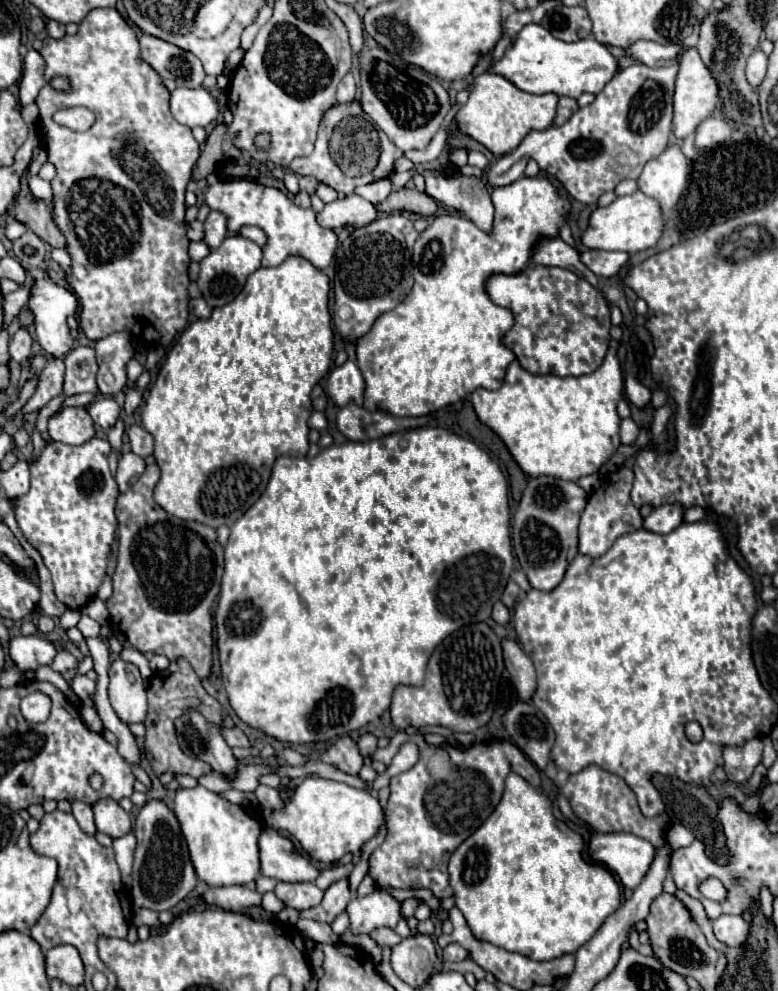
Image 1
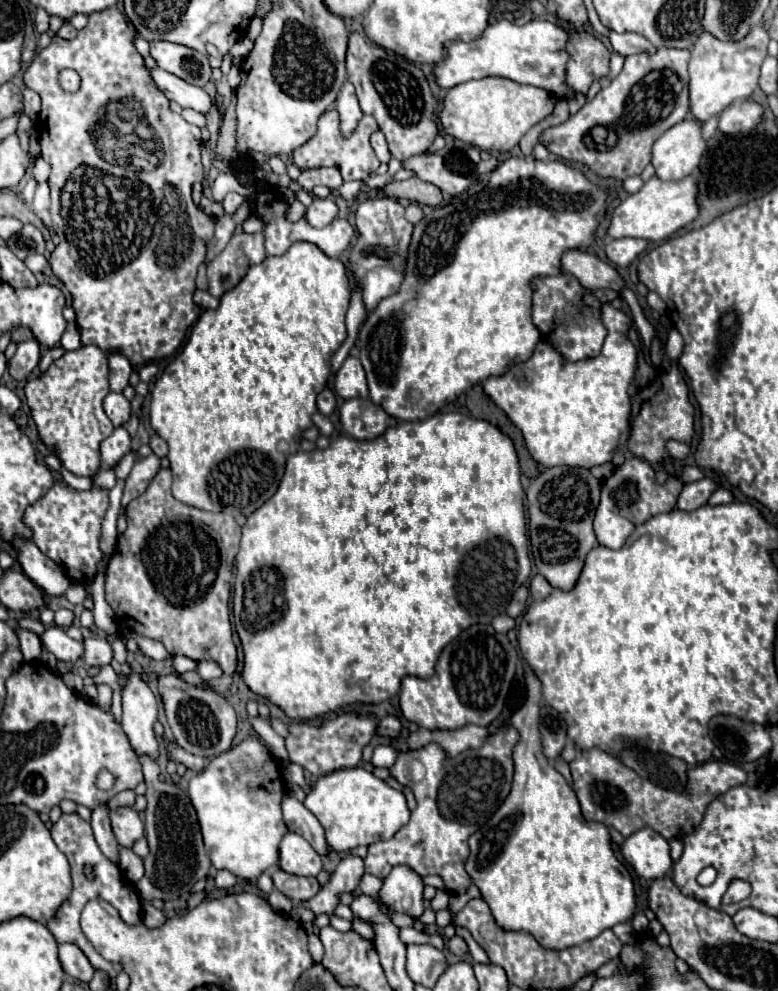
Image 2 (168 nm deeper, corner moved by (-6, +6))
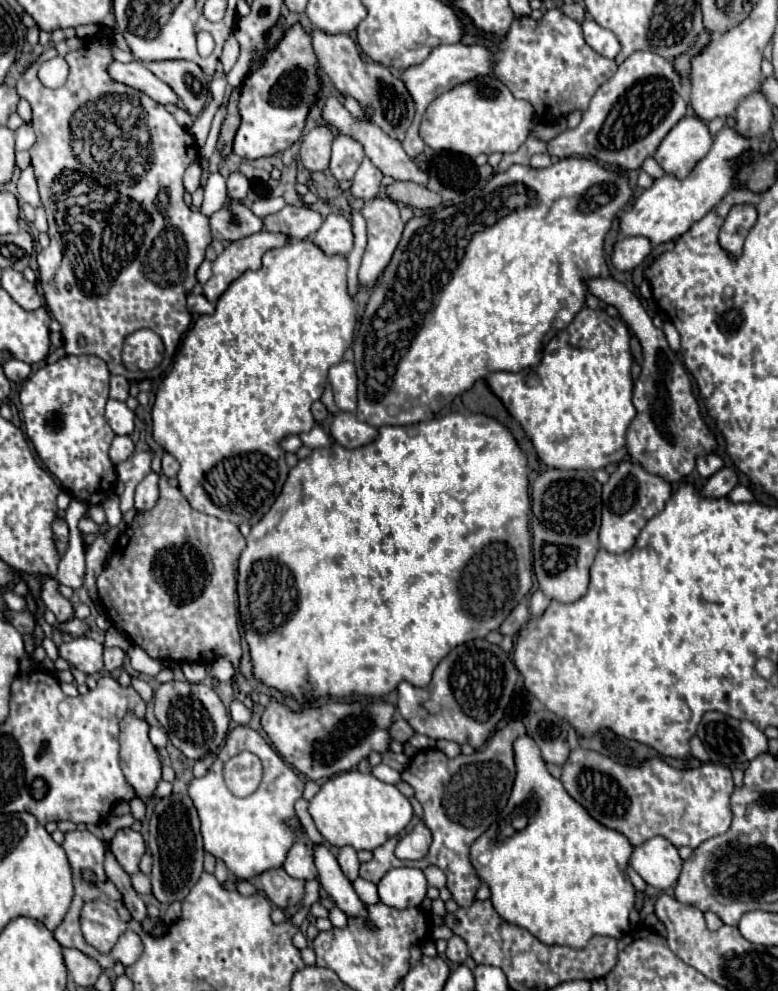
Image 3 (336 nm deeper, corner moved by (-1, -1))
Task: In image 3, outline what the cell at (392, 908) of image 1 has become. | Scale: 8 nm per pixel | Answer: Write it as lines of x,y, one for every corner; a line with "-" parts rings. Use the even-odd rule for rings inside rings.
398,867
388,871
378,883
380,901
396,907
408,909
418,907
426,897
426,877
420,869
414,867

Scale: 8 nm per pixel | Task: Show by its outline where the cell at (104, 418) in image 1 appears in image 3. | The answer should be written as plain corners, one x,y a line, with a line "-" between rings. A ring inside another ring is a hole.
108,399
106,421
116,435
130,435
134,431
134,411
130,411
122,401

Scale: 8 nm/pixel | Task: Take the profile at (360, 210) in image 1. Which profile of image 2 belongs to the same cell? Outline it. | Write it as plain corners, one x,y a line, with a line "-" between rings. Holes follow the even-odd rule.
313,198
313,204
307,208
307,222
315,228
331,224
339,214
335,200
331,198

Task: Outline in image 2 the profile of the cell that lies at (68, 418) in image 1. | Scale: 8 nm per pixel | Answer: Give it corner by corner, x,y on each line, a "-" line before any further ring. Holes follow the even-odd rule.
81,346
75,352
65,352
59,360
55,360
49,370
25,384
27,404
31,408
31,416
39,428
39,436
47,446
55,446
59,452
59,460
77,476
91,476
99,470
99,442
105,440
113,432
113,424
103,412
103,398
109,392
107,384
107,356
103,350
95,346

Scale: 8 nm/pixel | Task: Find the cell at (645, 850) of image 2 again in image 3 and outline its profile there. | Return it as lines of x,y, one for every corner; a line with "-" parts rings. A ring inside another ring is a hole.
666,837
648,839
644,845
636,847
630,865
648,885
662,891
672,887
682,871
678,847
674,847

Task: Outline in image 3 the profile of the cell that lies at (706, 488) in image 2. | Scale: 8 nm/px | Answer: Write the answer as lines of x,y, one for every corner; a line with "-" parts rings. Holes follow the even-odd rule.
724,467
706,479
702,487
704,497
724,497
738,485
738,471
734,467

